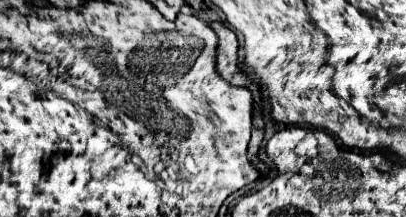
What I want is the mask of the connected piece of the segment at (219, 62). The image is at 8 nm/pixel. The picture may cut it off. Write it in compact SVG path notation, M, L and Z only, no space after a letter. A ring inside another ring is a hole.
M208 23L218 37L216 47L216 71L230 81L238 73L238 41L236 35L222 23Z

